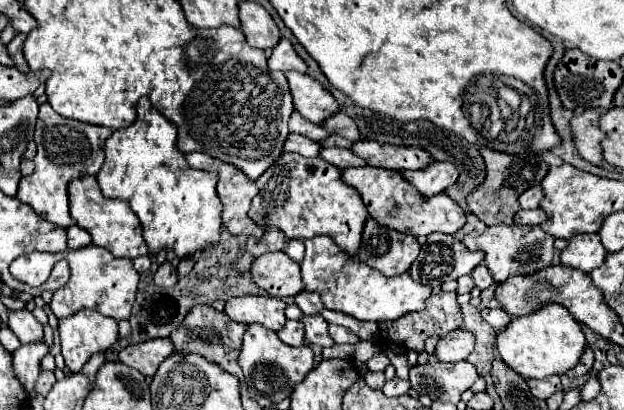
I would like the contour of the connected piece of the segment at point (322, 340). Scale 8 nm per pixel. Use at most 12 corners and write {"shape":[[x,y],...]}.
{"shape":[[303,315],[305,343],[331,347],[327,321],[321,315]]}

